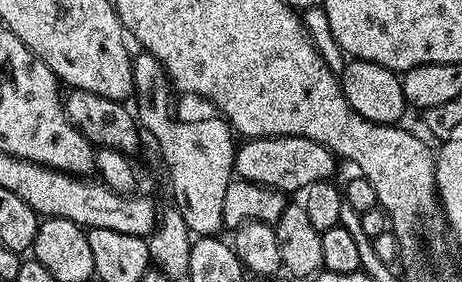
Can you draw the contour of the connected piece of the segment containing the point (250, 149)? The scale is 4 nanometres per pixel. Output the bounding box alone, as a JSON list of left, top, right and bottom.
[234,138,337,192]

